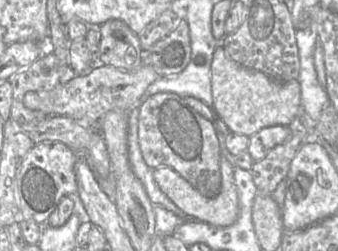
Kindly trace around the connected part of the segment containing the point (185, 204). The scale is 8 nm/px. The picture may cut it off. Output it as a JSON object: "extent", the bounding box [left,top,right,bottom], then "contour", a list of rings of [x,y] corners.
{"extent":[154,155,240,227],"contour":[[[220,155],[222,185],[219,194],[212,199],[201,195],[187,180],[170,167],[154,169],[154,179],[161,191],[187,216],[200,222],[217,227],[228,227],[234,224],[240,215],[237,186],[231,163]]]}

